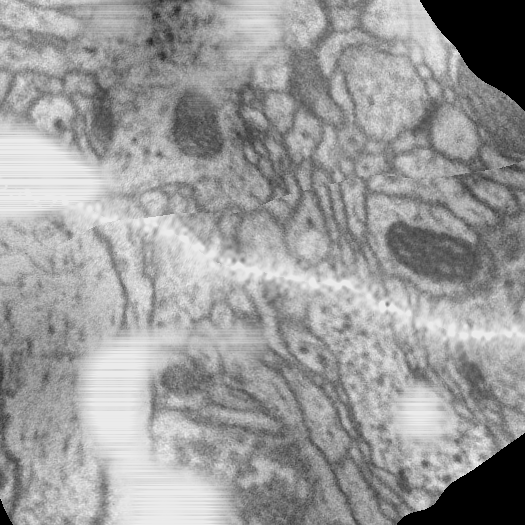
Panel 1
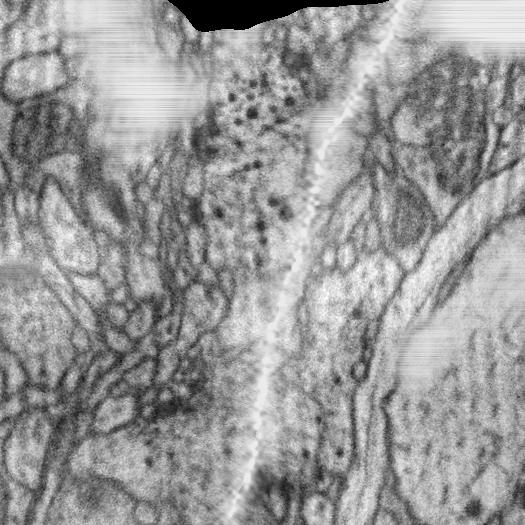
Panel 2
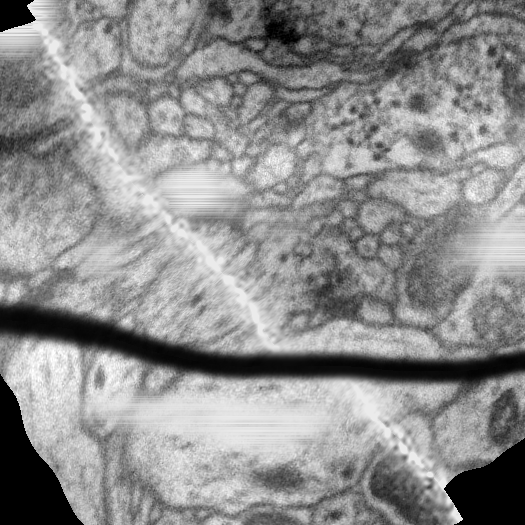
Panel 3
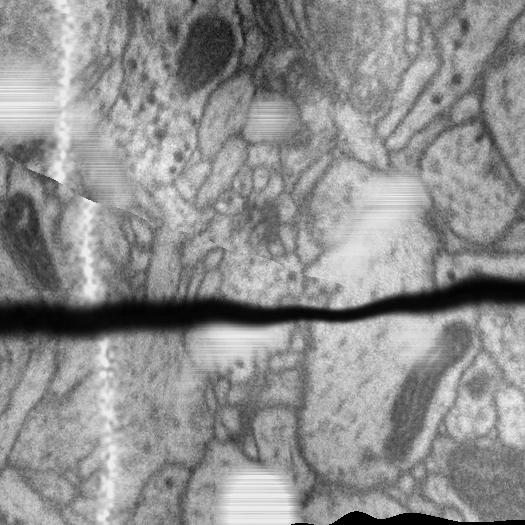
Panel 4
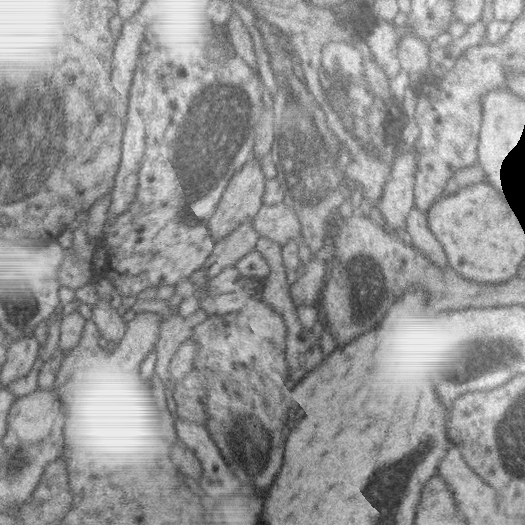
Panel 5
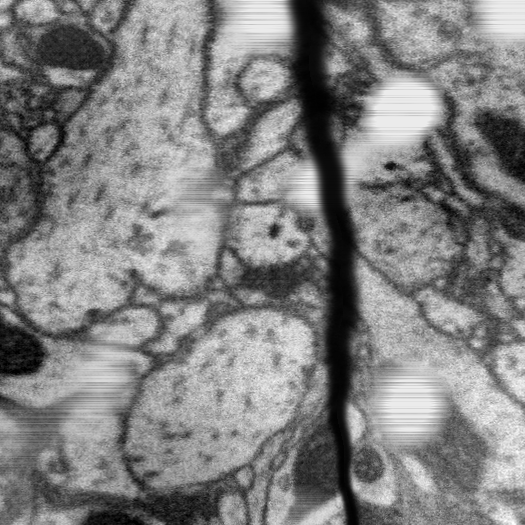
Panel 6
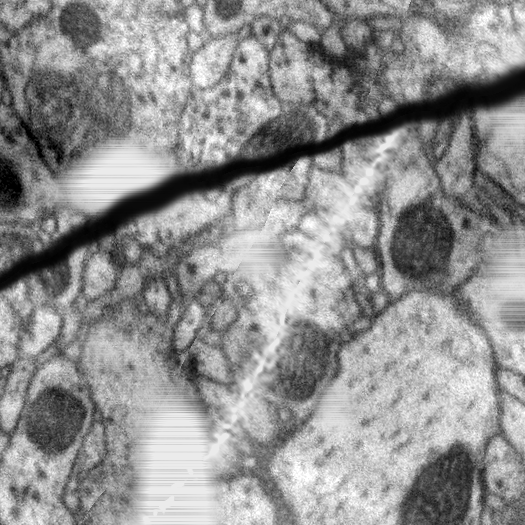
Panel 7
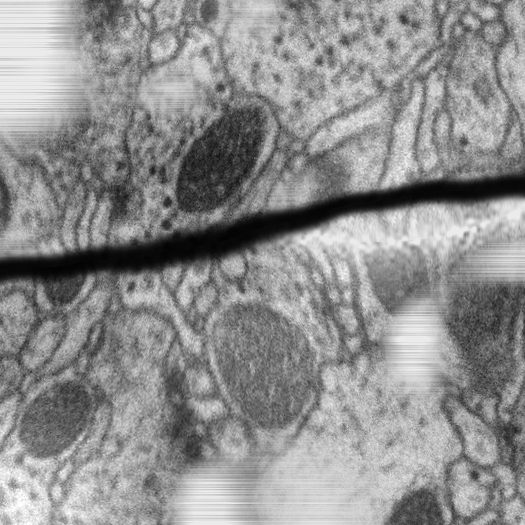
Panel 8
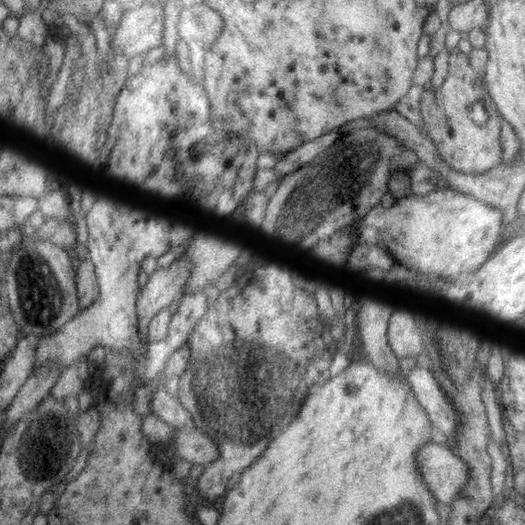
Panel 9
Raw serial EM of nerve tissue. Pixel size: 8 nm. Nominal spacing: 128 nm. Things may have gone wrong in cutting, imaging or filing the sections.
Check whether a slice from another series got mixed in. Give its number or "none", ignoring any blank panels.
6

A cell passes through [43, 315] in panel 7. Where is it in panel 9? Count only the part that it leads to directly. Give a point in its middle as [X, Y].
[16, 372]

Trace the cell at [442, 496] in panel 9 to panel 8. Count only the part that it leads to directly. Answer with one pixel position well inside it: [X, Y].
[469, 487]

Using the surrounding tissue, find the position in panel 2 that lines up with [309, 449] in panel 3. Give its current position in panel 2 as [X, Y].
[489, 435]

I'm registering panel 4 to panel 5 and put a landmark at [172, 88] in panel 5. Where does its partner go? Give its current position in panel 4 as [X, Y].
[166, 16]

